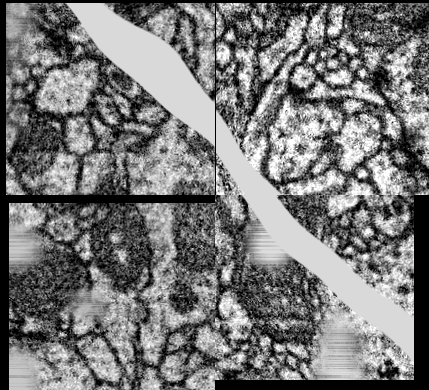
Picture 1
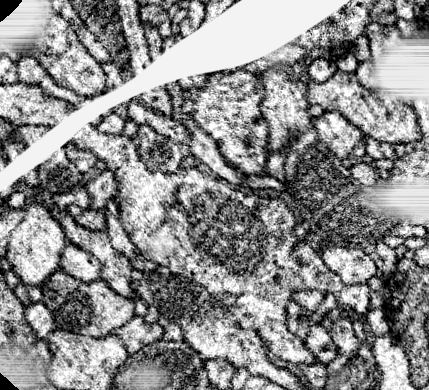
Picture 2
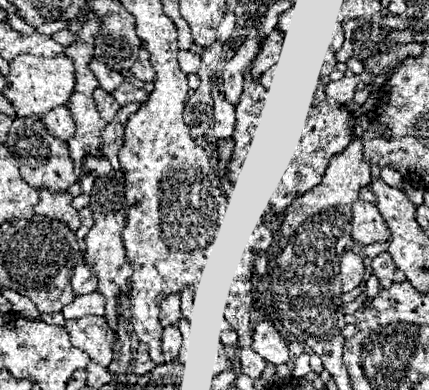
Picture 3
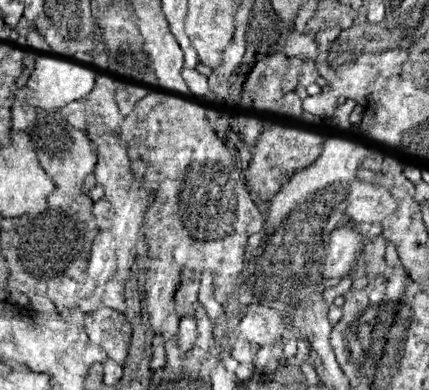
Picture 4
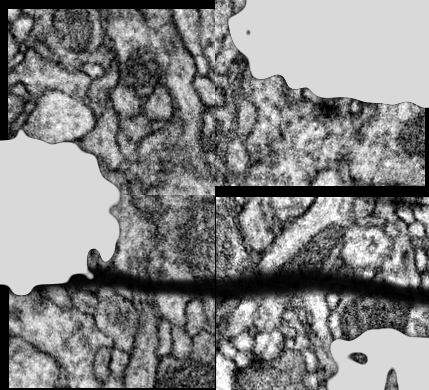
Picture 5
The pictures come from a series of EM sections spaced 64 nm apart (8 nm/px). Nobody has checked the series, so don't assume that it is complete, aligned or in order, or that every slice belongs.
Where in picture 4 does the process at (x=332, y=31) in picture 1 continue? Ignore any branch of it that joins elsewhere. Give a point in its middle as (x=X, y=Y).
(x=301, y=46)

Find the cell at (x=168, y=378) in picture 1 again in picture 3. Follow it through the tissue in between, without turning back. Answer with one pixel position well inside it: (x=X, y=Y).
(x=172, y=339)

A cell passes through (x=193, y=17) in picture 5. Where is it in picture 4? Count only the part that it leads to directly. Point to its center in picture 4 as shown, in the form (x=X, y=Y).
(x=174, y=3)

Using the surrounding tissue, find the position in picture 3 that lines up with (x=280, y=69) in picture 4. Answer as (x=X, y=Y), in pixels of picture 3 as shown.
(x=267, y=41)

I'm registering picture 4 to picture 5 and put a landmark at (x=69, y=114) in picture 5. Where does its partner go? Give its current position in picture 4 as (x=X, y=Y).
(x=68, y=77)

